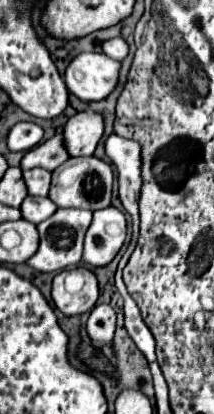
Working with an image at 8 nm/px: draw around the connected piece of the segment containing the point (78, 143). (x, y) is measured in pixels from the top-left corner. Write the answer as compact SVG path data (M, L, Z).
M81 111L73 115L65 125L65 143L71 157L89 157L95 153L99 139L105 133L103 115L97 111Z

